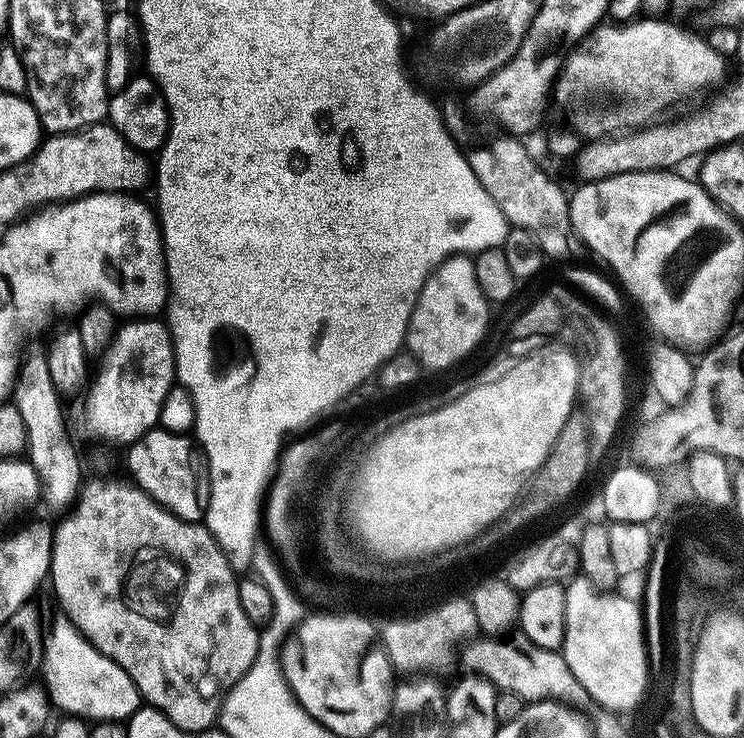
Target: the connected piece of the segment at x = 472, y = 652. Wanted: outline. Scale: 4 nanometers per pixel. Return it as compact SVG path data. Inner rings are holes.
M521 632L502 637L485 637L482 640L473 639L468 642L470 644L463 645L465 648L462 652L462 662L467 671L483 676L499 691L518 695L524 702L536 703L540 700L555 699L572 704L589 703L585 688L574 678L559 651L546 651L534 646Z

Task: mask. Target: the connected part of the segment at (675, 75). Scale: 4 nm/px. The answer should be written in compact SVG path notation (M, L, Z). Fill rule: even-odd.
M644 19L619 26L608 22L593 28L569 51L554 92L572 96L584 90L586 84L604 84L604 88L620 88L620 92L628 92L628 96L640 96L641 109L659 110L691 92L712 88L723 78L723 58L702 37L679 28L681 25L671 19Z

